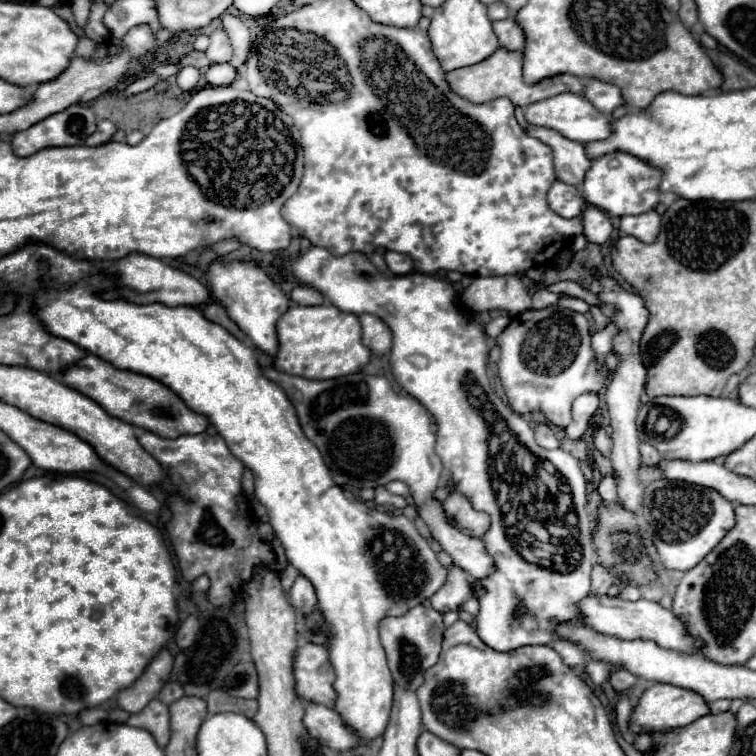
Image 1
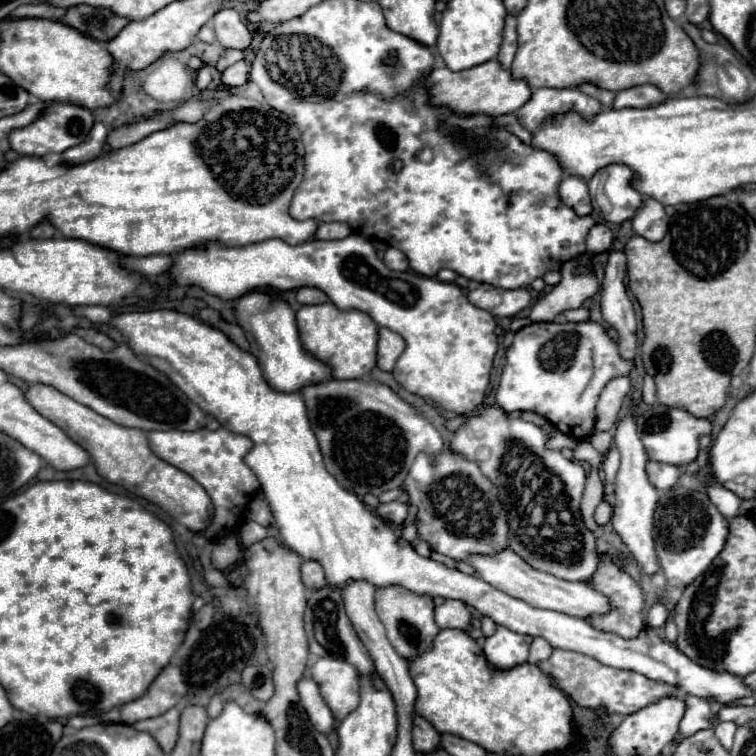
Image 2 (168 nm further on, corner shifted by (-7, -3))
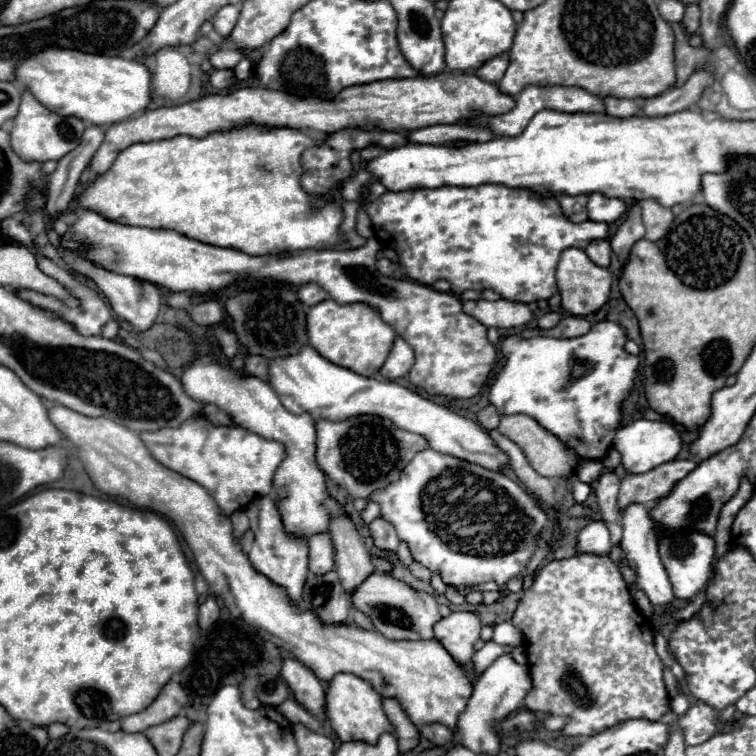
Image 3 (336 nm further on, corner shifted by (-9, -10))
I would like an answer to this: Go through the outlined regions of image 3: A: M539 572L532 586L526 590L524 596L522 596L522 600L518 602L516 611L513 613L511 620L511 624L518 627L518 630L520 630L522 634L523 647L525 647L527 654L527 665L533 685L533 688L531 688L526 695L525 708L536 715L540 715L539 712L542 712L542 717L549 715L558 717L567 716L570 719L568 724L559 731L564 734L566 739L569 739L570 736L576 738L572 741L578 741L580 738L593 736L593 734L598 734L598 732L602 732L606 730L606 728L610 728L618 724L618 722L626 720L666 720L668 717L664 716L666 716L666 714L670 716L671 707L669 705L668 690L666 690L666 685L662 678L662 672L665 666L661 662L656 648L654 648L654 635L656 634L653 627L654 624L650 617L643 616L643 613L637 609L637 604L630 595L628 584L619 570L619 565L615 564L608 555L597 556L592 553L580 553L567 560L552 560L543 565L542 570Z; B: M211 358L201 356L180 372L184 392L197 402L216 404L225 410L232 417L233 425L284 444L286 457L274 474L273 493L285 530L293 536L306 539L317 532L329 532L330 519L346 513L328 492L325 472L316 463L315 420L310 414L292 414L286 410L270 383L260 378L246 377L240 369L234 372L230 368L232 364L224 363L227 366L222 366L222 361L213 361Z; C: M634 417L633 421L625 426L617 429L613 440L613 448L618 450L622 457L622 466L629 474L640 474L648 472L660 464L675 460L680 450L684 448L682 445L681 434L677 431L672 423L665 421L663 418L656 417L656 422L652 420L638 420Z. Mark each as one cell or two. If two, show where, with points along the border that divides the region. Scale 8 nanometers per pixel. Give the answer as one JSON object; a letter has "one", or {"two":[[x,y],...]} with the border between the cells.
{"A":"one","B":"one","C":"one"}

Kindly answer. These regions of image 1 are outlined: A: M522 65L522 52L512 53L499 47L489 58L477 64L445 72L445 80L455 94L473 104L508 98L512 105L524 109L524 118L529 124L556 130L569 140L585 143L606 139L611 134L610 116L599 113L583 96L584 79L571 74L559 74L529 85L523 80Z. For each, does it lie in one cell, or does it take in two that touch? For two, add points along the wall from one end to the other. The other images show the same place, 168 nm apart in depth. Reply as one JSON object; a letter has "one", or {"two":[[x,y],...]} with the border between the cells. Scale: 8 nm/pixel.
{"A":{"two":[[582,95],[571,91],[563,91],[550,97],[532,101],[523,108]]}}

